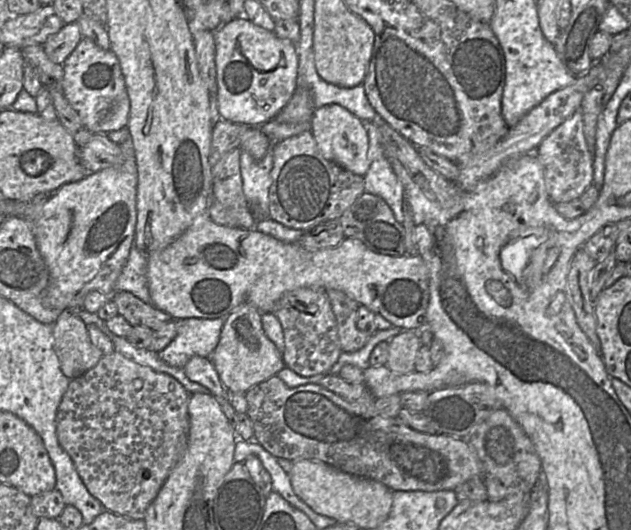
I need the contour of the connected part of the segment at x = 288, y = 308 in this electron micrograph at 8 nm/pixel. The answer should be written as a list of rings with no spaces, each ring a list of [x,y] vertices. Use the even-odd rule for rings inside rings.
[[[307,287],[295,289],[279,299],[272,313],[279,319],[284,333],[285,366],[303,377],[329,373],[342,350],[336,317],[326,292]]]

